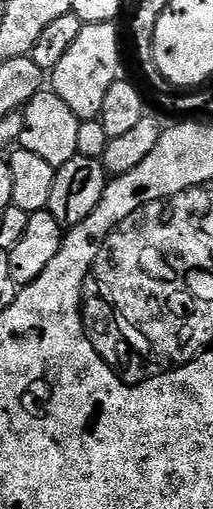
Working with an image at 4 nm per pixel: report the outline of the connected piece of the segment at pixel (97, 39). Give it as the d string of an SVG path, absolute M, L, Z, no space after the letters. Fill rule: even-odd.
M113 23L98 25L82 24L79 39L67 50L67 55L59 59L59 63L51 71L51 89L75 111L82 121L92 121L100 114L103 99L111 83L119 80L117 73L121 69L121 41L117 38L118 26Z

